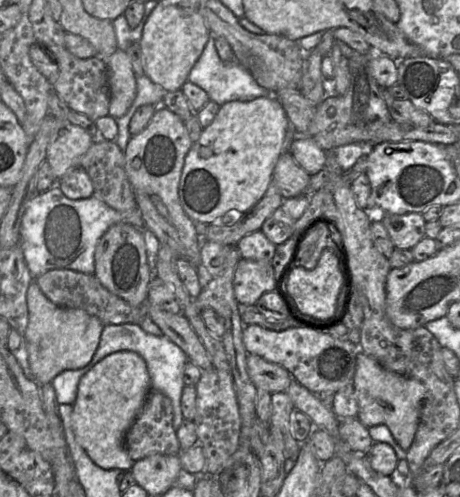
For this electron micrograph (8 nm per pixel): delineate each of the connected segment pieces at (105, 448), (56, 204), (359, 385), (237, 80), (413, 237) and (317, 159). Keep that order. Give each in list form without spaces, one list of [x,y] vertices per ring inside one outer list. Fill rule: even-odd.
[[[129,350],[104,357],[81,377],[73,403],[72,429],[76,442],[97,466],[104,470],[132,468],[134,461],[125,449],[124,437],[151,391],[145,360]]]
[[[54,185],[45,192],[37,193],[28,203],[21,220],[19,245],[34,278],[53,269],[70,269],[94,275],[97,243],[110,226],[120,222],[146,229],[139,207],[117,211],[96,195],[72,200]]]
[[[360,351],[352,382],[359,410],[357,419],[367,428],[385,425],[402,449],[411,446],[419,423],[426,388],[415,378],[406,377],[382,367],[375,359]]]
[[[213,34],[210,35],[201,56],[191,69],[188,81],[205,90],[210,100],[219,106],[230,101],[250,101],[272,95],[267,89],[261,87],[238,62],[225,62],[221,60],[217,53],[215,35]]]
[[[379,213],[379,219],[397,249],[411,250],[425,237],[425,220],[421,213]]]
[[[309,137],[294,138],[289,143],[289,152],[296,163],[310,176],[317,174],[326,166],[328,152],[321,149]]]

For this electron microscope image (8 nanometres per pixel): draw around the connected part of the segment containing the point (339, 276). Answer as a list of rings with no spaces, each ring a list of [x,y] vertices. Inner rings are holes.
[[[331,248],[322,251],[315,268],[306,269],[298,266],[292,270],[287,281],[287,291],[294,299],[298,309],[319,319],[330,319],[338,314],[344,287],[345,281],[340,257]]]

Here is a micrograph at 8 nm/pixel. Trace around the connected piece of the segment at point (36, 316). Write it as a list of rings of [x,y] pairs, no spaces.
[[[35,280],[28,287],[28,325],[24,341],[34,380],[43,385],[65,370],[77,370],[87,366],[96,352],[104,324],[83,309],[64,308],[52,303],[41,291]]]

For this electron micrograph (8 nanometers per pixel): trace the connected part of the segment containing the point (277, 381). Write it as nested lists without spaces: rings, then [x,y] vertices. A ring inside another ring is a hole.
[[[247,355],[246,367],[256,389],[263,389],[271,394],[285,392],[294,379],[282,366],[257,355]]]

